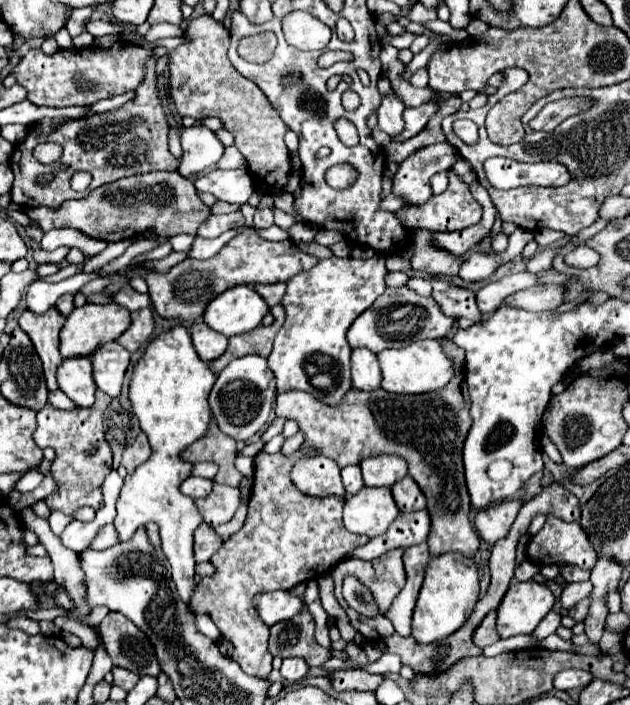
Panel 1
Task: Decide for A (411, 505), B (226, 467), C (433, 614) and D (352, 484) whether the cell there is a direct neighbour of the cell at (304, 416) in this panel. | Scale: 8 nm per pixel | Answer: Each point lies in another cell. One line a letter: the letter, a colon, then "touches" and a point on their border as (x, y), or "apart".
A: touches (419, 488)
B: apart
C: touches (454, 551)
D: touches (349, 465)

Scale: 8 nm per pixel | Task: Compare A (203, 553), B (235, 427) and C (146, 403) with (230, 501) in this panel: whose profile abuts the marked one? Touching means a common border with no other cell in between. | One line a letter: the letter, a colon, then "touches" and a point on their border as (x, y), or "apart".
A: touches (208, 524)
B: apart
C: touches (198, 511)

